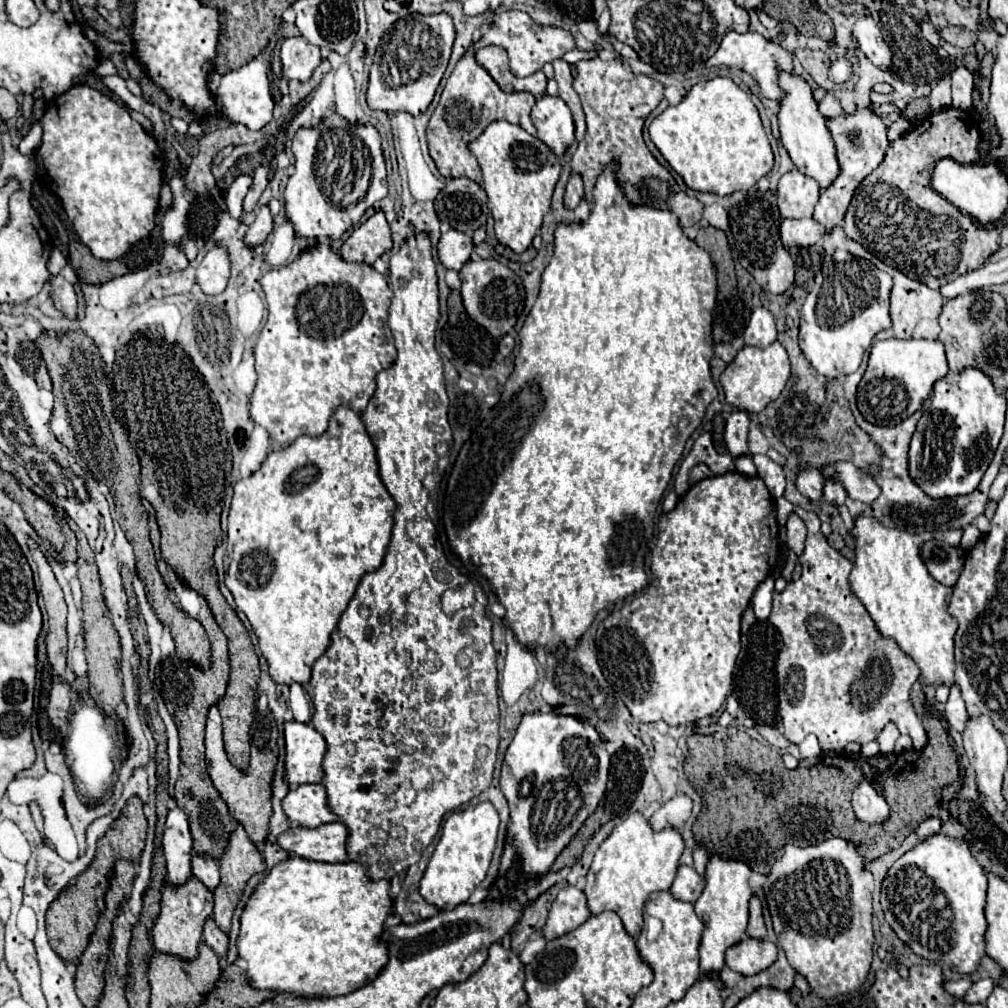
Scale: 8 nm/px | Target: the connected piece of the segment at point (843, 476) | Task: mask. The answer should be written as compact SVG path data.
M835 462L835 464L827 464L821 470L823 476L831 476L837 478L847 494L863 504L871 504L875 502L875 498L879 498L879 484L875 482L875 478L863 470L859 470L853 462Z

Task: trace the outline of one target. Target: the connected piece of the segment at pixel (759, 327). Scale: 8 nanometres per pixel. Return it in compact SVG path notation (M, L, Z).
M763 306L755 308L751 314L751 320L745 328L743 338L745 338L745 344L749 344L749 346L759 346L759 348L769 346L773 340L777 340L775 316Z

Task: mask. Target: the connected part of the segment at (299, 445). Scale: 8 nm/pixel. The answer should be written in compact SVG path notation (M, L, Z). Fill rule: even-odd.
M339 406L335 414L329 420L329 428L321 436L299 436L295 442L291 442L287 448L279 448L267 456L267 460L261 464L257 472L251 474L251 478L243 478L235 484L235 494L231 500L229 510L229 526L227 526L227 554L225 554L225 586L231 590L235 604L239 610L245 612L247 620L251 622L251 628L255 636L259 638L259 648L269 664L269 674L277 684L305 684L311 678L311 666L313 662L327 650L331 642L331 634L337 628L339 616L351 602L361 578L373 570L377 570L385 558L387 544L393 530L393 512L395 512L395 500L383 486L383 480L379 476L379 464L377 464L377 450L367 434L365 422L361 414L353 412L347 406Z

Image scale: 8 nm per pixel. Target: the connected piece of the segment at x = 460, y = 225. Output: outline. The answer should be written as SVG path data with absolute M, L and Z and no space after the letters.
M469 178L449 180L435 198L435 212L443 224L465 234L473 234L487 222L487 194Z

